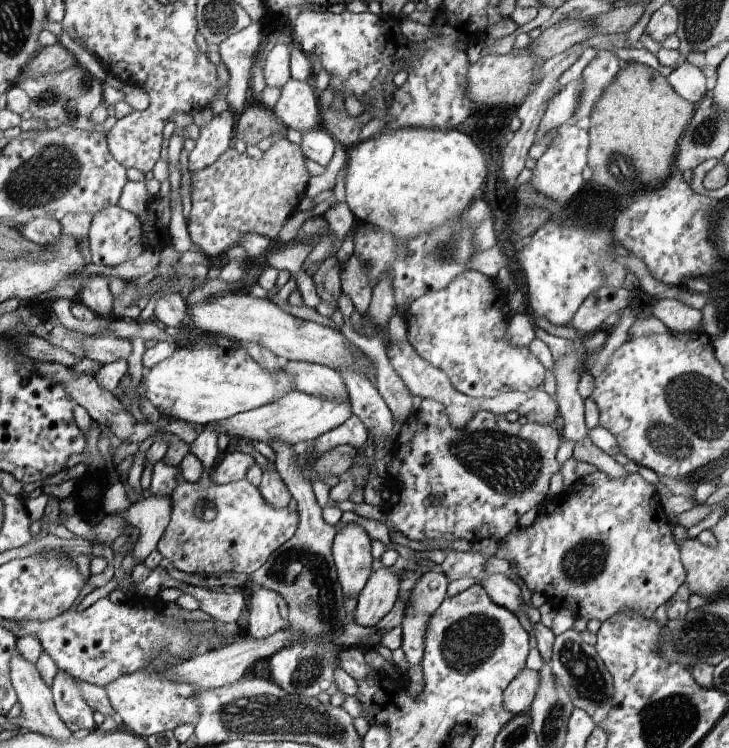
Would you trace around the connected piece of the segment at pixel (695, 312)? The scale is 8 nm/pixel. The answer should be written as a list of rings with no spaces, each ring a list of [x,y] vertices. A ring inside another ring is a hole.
[[[677,299],[657,300],[654,316],[667,324],[669,329],[680,334],[702,329],[702,311],[683,304]]]

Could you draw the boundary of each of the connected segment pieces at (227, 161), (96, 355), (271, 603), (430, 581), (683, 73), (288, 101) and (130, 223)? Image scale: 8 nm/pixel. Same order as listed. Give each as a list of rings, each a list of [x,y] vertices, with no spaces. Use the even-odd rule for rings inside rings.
[[[276,134],[272,136],[271,146],[260,160],[254,160],[246,156],[246,153],[238,153],[232,145],[212,166],[206,166],[204,170],[196,170],[192,178],[192,208],[187,220],[187,230],[192,244],[200,248],[200,251],[208,257],[216,258],[222,252],[226,252],[226,248],[238,244],[244,234],[256,232],[276,240],[286,220],[298,211],[299,203],[312,178],[306,168],[306,160],[301,146],[290,142],[286,136]]]
[[[80,336],[88,348],[87,358],[101,363],[124,360],[130,366],[131,341],[122,337]]]
[[[251,580],[245,585],[250,587],[248,600],[248,628],[245,633],[252,638],[266,638],[279,630],[287,629],[288,620],[278,613],[278,595],[276,591],[258,586]]]
[[[434,571],[424,572],[420,580],[416,582],[415,588],[408,604],[406,604],[405,615],[401,622],[403,630],[402,650],[410,665],[418,666],[423,659],[424,636],[428,628],[428,620],[438,607],[444,602],[446,588],[449,578],[444,573]]]
[[[687,60],[672,70],[667,80],[676,93],[695,106],[704,95],[709,95],[706,76],[700,68]]]
[[[292,78],[282,86],[280,98],[272,110],[287,128],[300,133],[321,128],[320,103],[312,81]]]
[[[119,205],[108,207],[96,213],[90,220],[89,247],[92,260],[96,264],[106,266],[118,266],[122,262],[134,260],[144,252],[144,238],[142,238],[142,226],[140,219],[131,211],[124,210]]]

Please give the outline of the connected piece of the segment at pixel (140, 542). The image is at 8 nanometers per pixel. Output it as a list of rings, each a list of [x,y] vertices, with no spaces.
[[[148,494],[144,500],[132,503],[126,512],[119,516],[140,530],[139,538],[131,551],[131,556],[137,564],[157,549],[158,541],[166,530],[171,519],[171,496],[154,496]]]

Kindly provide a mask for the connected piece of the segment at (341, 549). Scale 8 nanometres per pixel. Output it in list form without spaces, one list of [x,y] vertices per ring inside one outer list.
[[[348,522],[335,537],[332,554],[348,596],[359,596],[372,574],[371,543],[366,530],[356,522]]]

